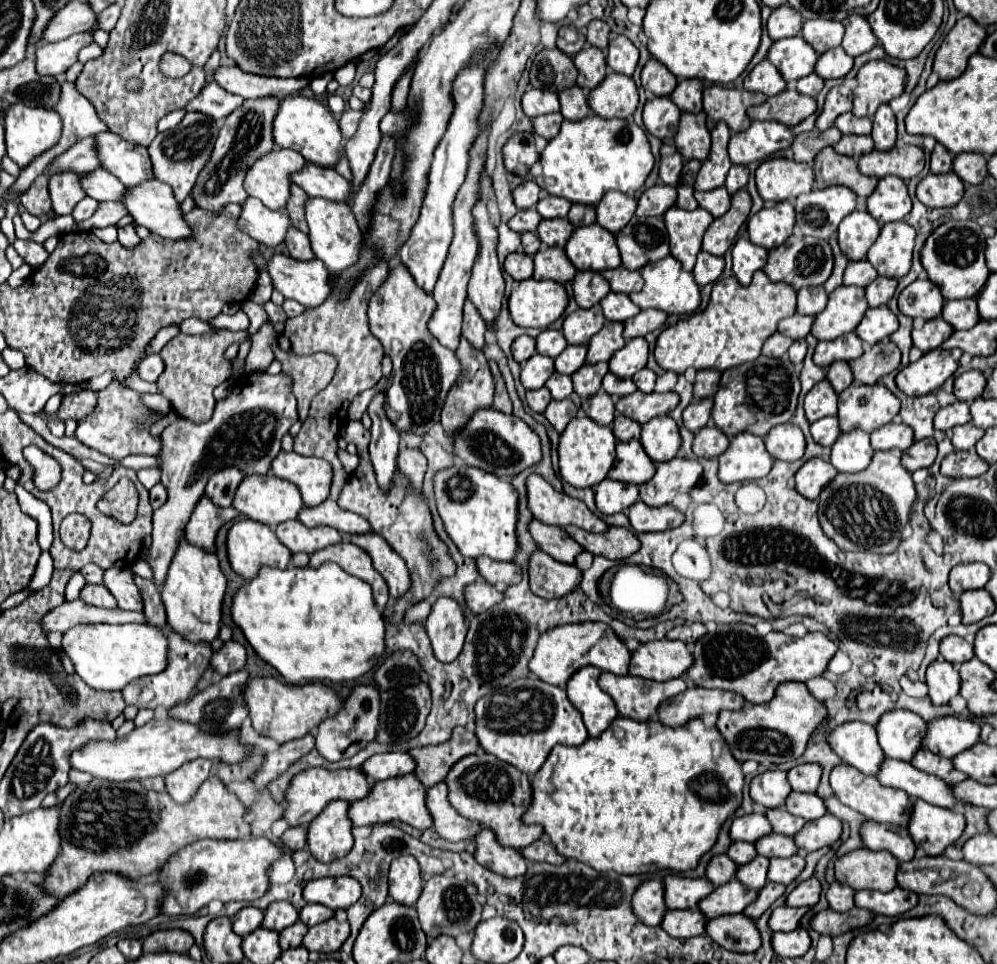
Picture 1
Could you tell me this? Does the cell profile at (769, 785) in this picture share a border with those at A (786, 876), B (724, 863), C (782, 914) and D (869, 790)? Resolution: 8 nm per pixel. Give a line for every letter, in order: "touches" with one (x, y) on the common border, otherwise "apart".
A: apart
B: apart
C: apart
D: apart

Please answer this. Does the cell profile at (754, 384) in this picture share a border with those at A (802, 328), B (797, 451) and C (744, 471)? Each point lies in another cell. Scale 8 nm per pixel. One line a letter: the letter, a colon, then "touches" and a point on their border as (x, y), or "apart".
A: apart
B: touches (777, 425)
C: touches (747, 432)

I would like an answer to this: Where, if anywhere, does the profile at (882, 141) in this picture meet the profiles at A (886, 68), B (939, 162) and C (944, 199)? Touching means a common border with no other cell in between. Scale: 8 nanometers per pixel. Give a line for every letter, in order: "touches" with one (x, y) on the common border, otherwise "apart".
A: touches (878, 107)
B: apart
C: apart

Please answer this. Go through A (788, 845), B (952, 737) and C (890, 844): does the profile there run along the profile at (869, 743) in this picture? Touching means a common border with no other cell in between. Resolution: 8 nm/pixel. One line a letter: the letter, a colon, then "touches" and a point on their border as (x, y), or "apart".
A: apart
B: apart
C: apart

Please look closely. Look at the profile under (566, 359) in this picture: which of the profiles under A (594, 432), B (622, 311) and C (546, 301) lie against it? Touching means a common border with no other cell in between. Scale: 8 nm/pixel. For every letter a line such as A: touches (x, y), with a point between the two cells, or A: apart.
A: apart
B: apart
C: apart

